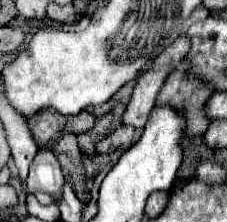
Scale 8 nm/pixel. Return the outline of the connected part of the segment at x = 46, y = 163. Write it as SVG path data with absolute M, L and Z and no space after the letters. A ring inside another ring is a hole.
M39 148L27 176L27 190L31 194L35 192L47 192L53 200L59 200L61 186L63 186L63 172L59 166L57 156L51 148Z

